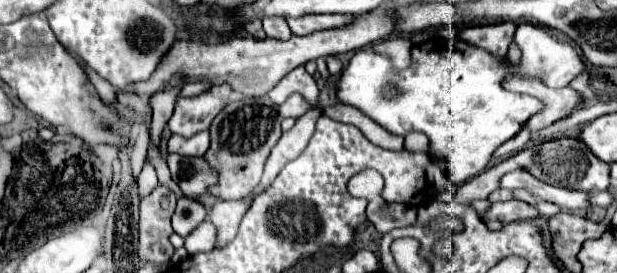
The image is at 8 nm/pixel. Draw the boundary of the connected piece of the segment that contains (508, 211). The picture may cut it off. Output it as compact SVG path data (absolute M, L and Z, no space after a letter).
M511 198L507 202L495 202L495 206L489 208L489 212L487 212L487 218L499 220L503 224L515 222L515 220L531 220L535 216L539 216L535 206L521 202L521 200L515 200L515 198Z

